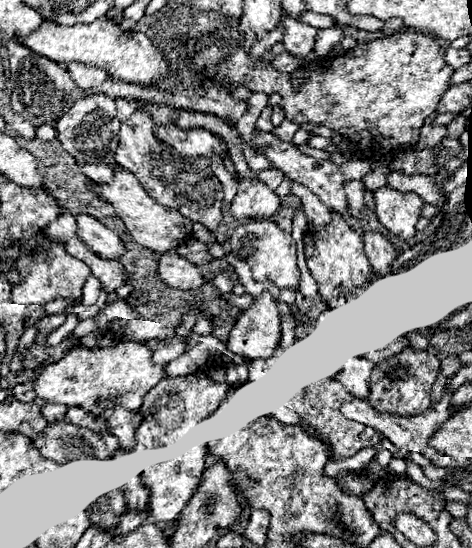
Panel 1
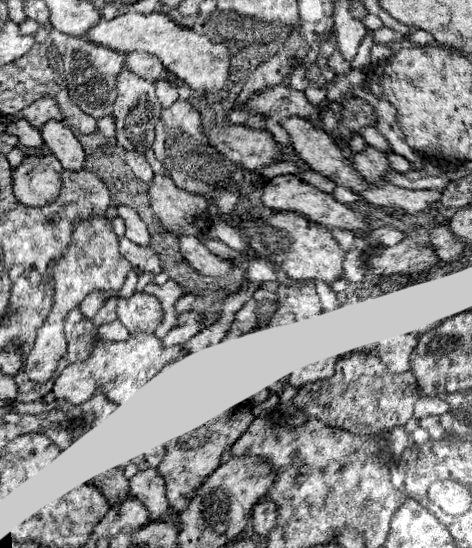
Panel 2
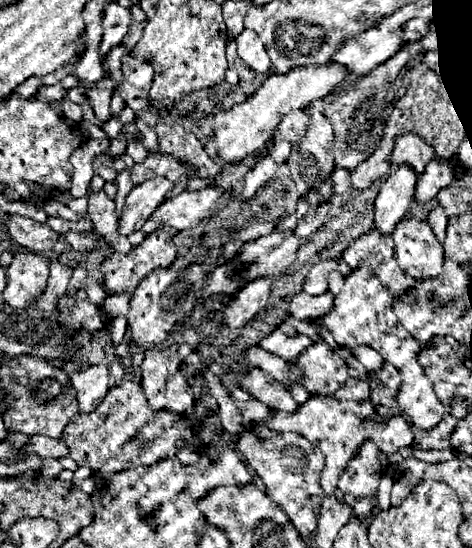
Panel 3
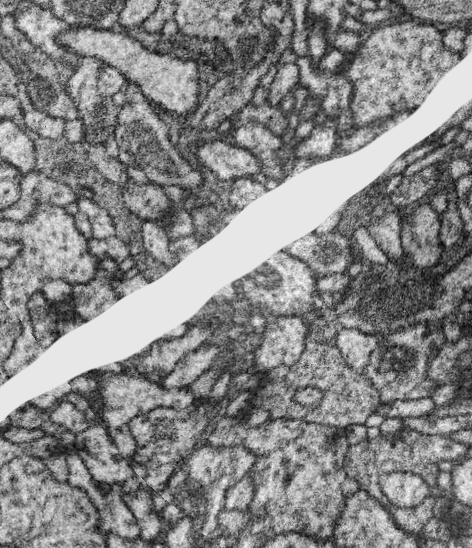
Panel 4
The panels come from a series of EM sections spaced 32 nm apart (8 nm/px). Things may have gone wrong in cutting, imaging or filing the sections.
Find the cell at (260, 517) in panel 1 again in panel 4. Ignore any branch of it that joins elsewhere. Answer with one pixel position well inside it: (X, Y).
(239, 498)

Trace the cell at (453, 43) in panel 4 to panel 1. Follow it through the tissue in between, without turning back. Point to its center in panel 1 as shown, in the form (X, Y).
(455, 58)

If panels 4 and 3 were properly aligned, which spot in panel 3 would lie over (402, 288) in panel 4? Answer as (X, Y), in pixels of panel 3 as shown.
(47, 324)

